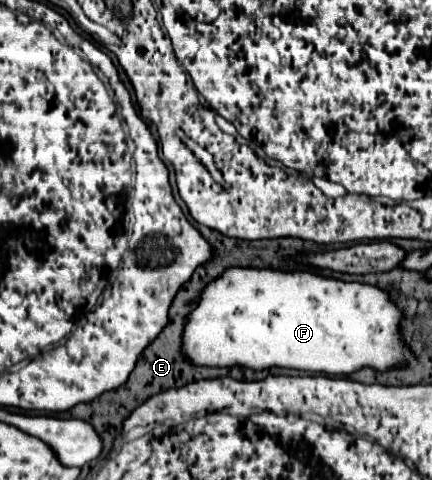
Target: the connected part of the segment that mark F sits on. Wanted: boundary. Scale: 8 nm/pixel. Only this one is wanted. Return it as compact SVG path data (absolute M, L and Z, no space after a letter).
M229 268L217 280L207 284L201 294L197 310L189 314L183 330L183 352L185 356L201 366L247 366L253 370L283 366L309 372L331 372L351 374L363 366L375 370L389 370L395 364L409 362L413 352L403 344L399 336L401 310L391 302L383 290L325 278L307 270L279 272L279 270L257 270L257 268Z

